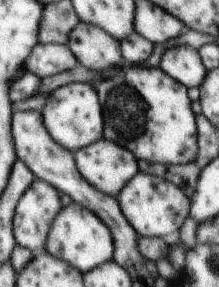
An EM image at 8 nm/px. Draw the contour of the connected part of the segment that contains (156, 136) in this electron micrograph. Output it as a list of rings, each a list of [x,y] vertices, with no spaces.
[[[77,62],[72,70],[41,80],[39,94],[51,94],[71,83],[89,83],[95,87],[101,103],[103,140],[127,149],[139,162],[185,165],[195,161],[198,135],[188,89],[165,75],[159,67],[137,67],[124,62],[103,72],[91,71]]]

